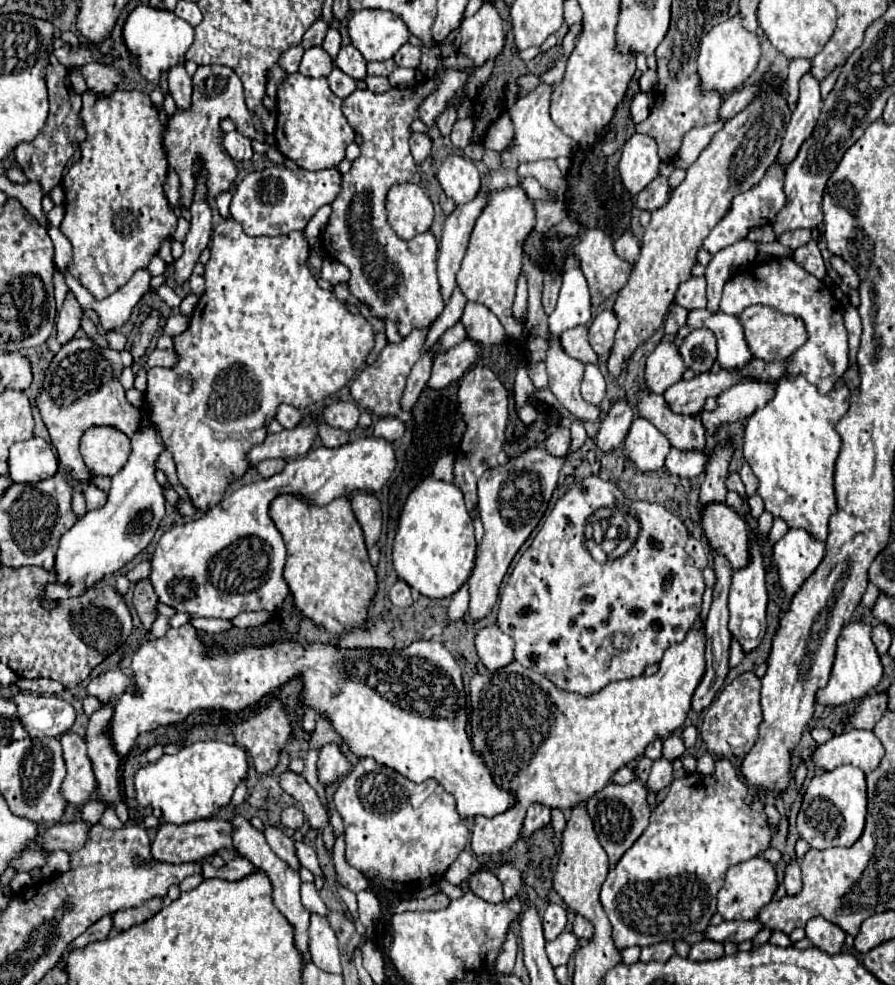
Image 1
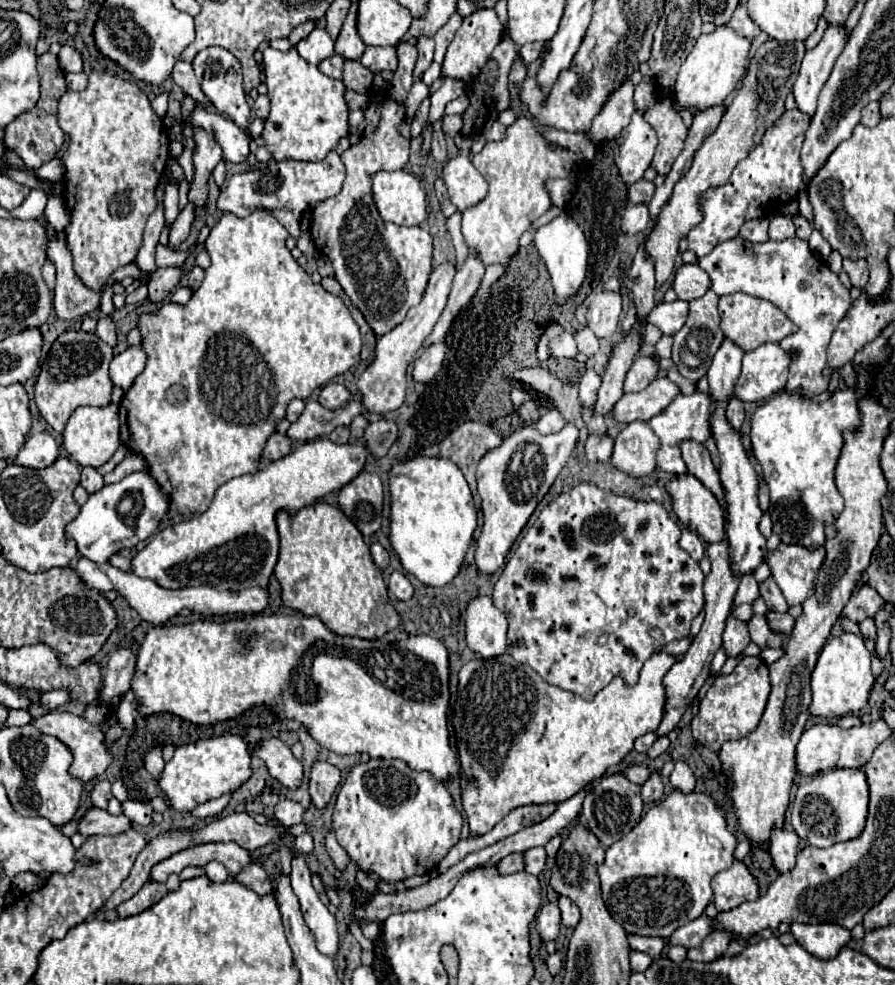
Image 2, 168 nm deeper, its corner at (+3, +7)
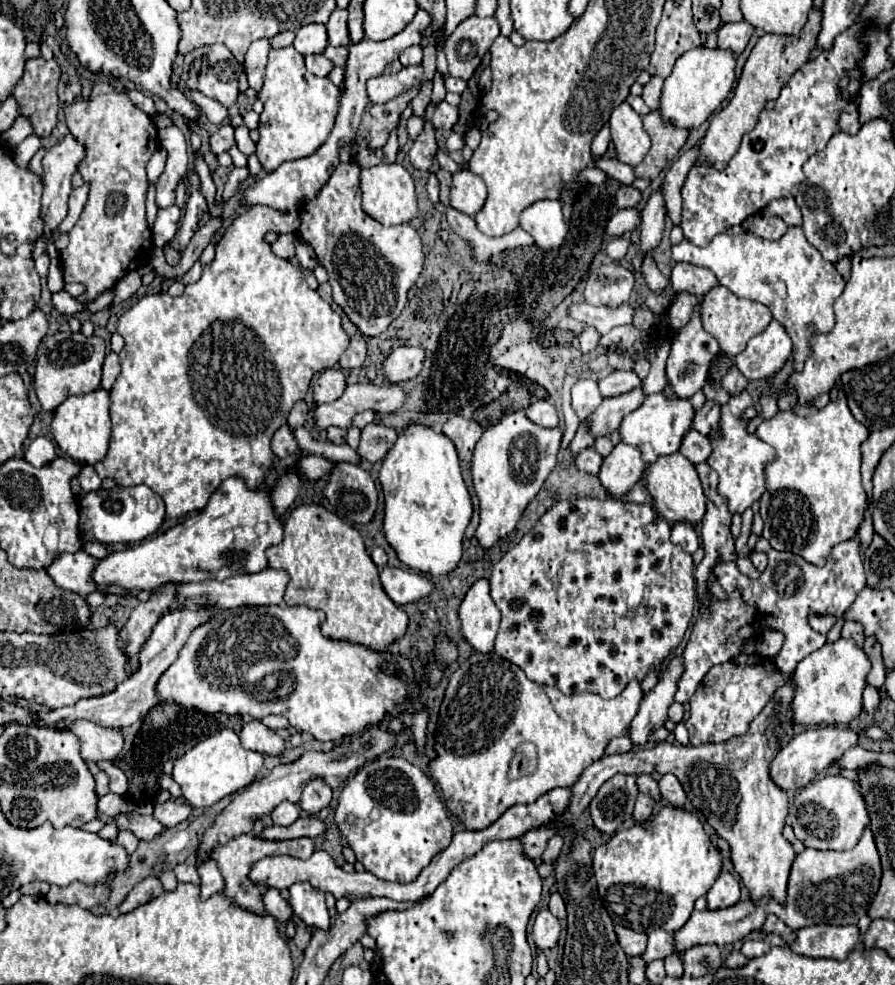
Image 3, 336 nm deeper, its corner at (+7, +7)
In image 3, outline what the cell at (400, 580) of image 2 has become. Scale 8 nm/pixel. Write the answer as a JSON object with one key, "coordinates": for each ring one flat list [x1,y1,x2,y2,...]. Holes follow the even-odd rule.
{"coordinates":[[385,566,379,574,381,586,385,594,397,604,405,606,409,602,417,602,421,598,427,598,435,584,421,572,403,570,403,568,391,568]]}

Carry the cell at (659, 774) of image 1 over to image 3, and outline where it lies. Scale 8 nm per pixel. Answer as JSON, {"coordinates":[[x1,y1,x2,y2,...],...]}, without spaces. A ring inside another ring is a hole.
{"coordinates":[[639,794,637,802,635,802,635,812,633,812,635,822,645,822,645,820,649,820,651,814,653,814,653,806,655,806,655,800,651,800,651,796]]}

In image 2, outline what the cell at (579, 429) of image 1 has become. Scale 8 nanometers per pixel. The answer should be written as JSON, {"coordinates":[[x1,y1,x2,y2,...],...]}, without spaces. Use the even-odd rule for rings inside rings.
{"coordinates":[[565,424,561,432,549,436,539,434,535,426,525,426,505,438,499,448,493,448,481,458,477,466,477,488,485,524,475,550,475,566,479,574,495,574,503,566,515,538,569,460,577,438,579,430,575,424]]}

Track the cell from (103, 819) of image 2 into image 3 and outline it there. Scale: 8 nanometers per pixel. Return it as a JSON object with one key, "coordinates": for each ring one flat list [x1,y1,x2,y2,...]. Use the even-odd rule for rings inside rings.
{"coordinates":[[131,812,131,814,119,814,115,818,115,822,117,822,119,830,127,828,127,830,135,832,135,836,139,840,155,840,165,830,165,826,157,818,153,818,153,816,141,816,141,814,135,814,135,812]]}

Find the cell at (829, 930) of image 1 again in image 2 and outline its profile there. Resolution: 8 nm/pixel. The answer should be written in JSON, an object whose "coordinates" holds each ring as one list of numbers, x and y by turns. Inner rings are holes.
{"coordinates":[[791,924,791,934,807,952,817,958,835,958,837,952,851,940,847,928,837,924]]}

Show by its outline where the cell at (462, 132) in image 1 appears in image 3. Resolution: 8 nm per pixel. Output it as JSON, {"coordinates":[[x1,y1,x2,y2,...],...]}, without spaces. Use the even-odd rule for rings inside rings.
{"coordinates":[[443,100,443,102,437,106,437,110,435,110,433,126,435,126,437,130,447,130,447,132,449,132,455,122,457,122,457,108,449,106,449,104]]}

